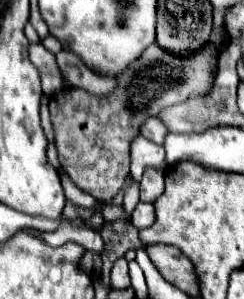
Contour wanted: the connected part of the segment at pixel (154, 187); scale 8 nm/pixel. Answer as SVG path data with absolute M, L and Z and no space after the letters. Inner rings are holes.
M146 169L140 181L140 201L156 201L164 191L164 171Z

